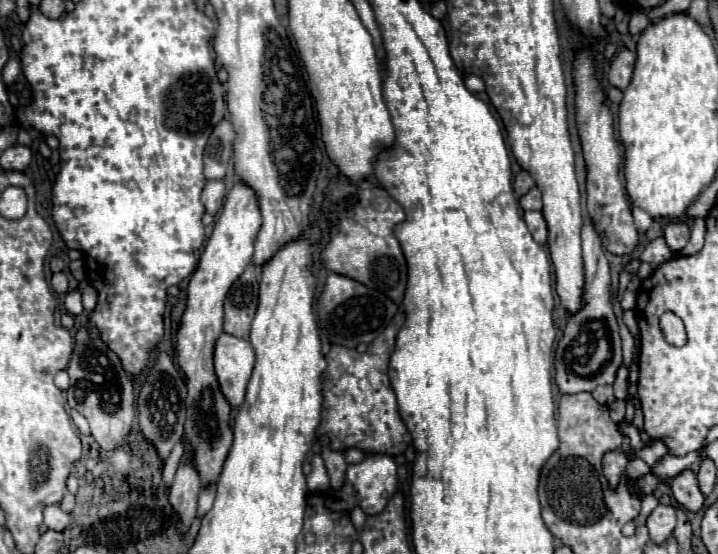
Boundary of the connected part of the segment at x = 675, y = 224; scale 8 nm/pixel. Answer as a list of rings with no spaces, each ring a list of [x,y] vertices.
[[[669,221],[665,225],[665,241],[673,251],[681,251],[687,245],[689,235],[691,235],[689,225],[683,221]]]

